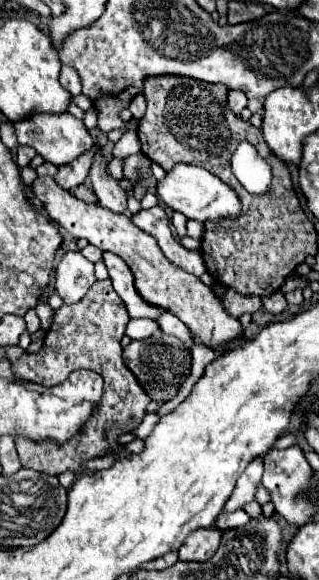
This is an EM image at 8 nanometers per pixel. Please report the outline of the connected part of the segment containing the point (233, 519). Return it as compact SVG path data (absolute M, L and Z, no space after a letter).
M240 510L240 512L234 512L232 516L220 516L220 520L216 520L216 528L222 528L222 530L228 530L228 528L244 528L248 524L250 516Z

